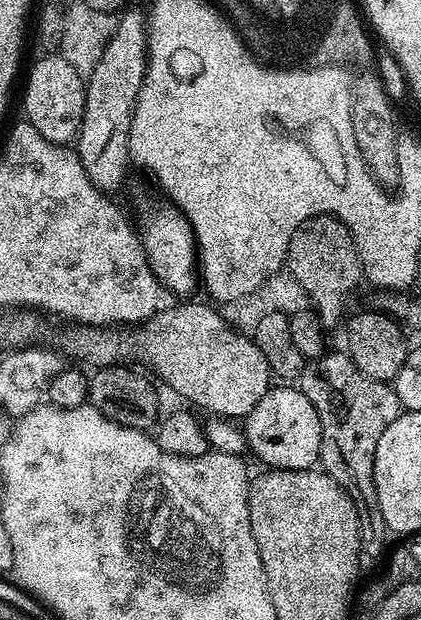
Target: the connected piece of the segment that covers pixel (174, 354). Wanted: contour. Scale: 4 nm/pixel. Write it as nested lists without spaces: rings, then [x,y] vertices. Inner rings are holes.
[[[177,302],[174,308],[162,307],[140,325],[139,330],[66,327],[64,351],[93,364],[94,369],[116,365],[119,360],[117,352],[121,356],[133,356],[138,352],[149,359],[158,378],[166,380],[171,391],[178,392],[187,403],[194,404],[189,406],[213,412],[209,414],[217,418],[244,418],[259,398],[270,390],[271,373],[267,358],[263,358],[253,339],[248,335],[240,336],[216,312],[216,307],[208,303],[189,303],[193,302]],[[117,332],[121,333],[117,336]]]

